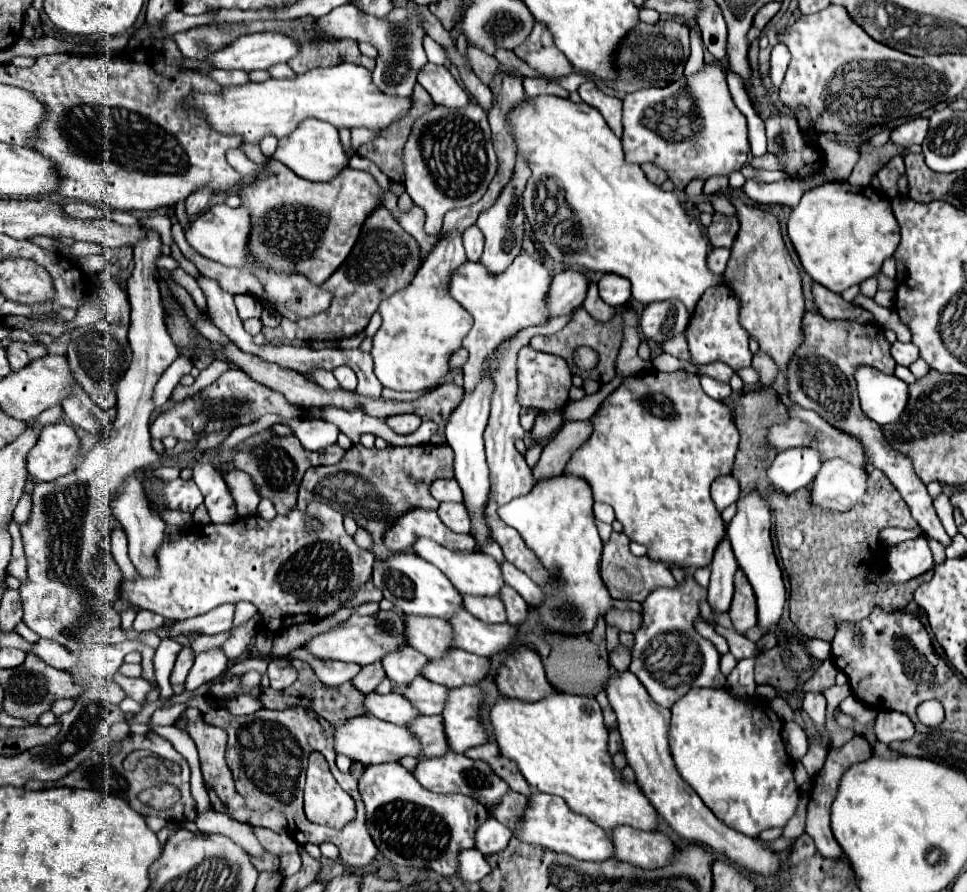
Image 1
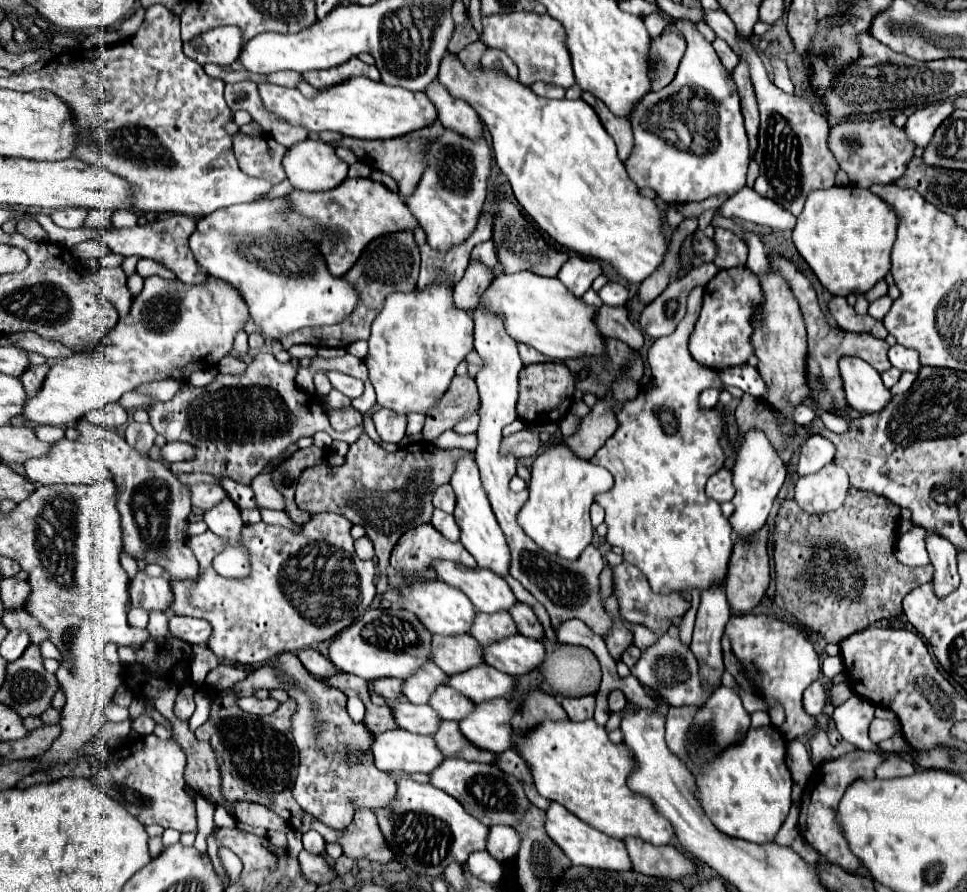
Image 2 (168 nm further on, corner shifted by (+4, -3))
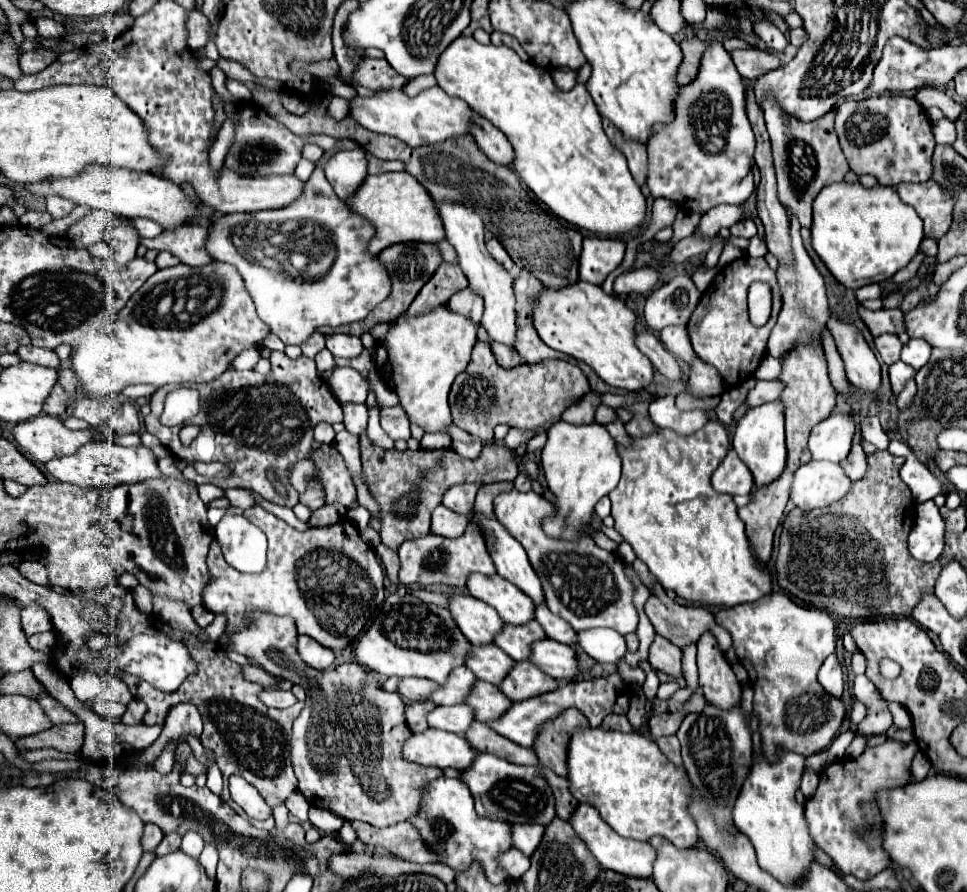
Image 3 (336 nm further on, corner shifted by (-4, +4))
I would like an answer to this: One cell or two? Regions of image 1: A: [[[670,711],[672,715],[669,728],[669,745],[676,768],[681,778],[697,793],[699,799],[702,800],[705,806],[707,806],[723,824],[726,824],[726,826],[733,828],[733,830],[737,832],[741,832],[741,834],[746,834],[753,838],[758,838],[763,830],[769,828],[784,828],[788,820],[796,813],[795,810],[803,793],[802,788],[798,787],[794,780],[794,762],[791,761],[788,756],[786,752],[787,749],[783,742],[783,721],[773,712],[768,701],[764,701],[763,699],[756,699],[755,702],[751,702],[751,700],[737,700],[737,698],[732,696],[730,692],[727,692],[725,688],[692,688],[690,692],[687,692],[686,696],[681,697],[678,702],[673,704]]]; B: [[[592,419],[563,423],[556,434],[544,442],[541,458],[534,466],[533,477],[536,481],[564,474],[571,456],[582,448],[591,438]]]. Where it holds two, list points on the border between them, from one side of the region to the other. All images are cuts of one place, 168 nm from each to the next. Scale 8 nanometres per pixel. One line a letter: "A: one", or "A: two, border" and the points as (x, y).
A: one
B: one

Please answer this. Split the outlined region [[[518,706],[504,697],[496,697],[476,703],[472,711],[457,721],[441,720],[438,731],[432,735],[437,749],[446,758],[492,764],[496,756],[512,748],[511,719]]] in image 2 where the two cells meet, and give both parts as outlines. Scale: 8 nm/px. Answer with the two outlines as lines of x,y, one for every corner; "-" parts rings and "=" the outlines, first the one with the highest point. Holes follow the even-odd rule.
496,697
476,703
472,711
463,719
460,719
459,729
468,743
490,753
499,753
512,748
512,725
511,719
516,713
518,706
504,697
=
441,720
438,731
432,735
437,749
446,758
461,758
466,761
492,764
495,753
481,750
463,737
457,721

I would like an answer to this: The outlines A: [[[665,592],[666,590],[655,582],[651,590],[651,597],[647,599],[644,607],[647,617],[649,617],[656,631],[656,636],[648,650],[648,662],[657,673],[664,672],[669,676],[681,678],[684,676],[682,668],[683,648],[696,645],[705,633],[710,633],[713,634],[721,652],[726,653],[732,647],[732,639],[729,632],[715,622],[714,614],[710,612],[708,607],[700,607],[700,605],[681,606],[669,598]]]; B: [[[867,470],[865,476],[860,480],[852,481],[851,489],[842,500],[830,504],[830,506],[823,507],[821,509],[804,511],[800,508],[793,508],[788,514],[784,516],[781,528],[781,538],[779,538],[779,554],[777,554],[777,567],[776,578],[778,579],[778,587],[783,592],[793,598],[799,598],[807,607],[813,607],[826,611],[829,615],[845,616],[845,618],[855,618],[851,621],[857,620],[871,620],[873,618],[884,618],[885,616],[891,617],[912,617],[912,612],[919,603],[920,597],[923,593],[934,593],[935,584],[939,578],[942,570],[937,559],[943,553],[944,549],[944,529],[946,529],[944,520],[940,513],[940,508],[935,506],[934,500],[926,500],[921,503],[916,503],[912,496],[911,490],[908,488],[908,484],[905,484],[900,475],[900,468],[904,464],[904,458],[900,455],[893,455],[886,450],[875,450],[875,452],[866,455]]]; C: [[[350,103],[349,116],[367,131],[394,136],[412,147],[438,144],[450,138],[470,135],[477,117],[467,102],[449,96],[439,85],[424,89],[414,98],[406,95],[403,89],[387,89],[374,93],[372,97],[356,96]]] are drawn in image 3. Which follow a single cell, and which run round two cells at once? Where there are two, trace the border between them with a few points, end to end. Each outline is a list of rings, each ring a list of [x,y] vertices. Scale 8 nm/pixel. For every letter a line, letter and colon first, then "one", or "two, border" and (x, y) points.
A: two, border (656, 635), (659, 634), (682, 648)
B: two, border (917, 504), (915, 506), (915, 521), (907, 534), (907, 550), (921, 561), (935, 562)
C: one

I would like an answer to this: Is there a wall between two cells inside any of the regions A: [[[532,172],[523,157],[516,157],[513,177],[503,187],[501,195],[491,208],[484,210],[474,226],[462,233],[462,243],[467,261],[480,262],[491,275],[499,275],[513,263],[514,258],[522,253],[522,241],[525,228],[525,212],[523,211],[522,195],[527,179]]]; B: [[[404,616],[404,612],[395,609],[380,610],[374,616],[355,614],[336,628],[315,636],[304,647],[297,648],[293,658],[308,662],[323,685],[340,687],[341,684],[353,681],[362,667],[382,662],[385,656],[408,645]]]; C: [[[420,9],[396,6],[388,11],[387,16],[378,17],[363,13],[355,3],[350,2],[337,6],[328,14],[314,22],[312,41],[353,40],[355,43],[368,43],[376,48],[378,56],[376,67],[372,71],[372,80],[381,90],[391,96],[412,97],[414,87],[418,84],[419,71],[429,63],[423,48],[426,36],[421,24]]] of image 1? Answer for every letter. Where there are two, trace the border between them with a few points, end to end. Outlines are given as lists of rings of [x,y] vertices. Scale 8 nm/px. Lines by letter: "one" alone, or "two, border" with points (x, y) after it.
A: two, border (475, 225), (480, 229), (484, 238), (483, 249), (478, 261)
B: two, border (304, 646), (308, 651), (321, 659), (351, 661), (358, 663), (361, 667)
C: one

